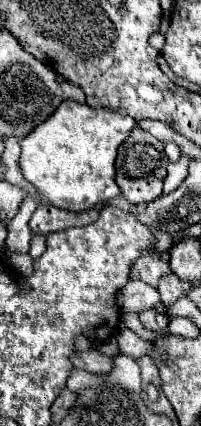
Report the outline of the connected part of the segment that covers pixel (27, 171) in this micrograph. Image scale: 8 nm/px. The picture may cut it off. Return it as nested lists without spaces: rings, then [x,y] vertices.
[[[64,100],[56,112],[52,112],[50,118],[40,122],[36,126],[36,132],[30,132],[30,136],[24,136],[20,140],[20,158],[18,166],[22,170],[22,176],[44,196],[52,206],[64,208],[64,210],[86,210],[98,204],[106,204],[110,198],[120,194],[118,184],[114,182],[114,158],[118,152],[118,146],[124,142],[128,132],[136,126],[136,122],[130,116],[122,116],[110,108],[90,108],[88,104],[80,104],[76,100]]]

